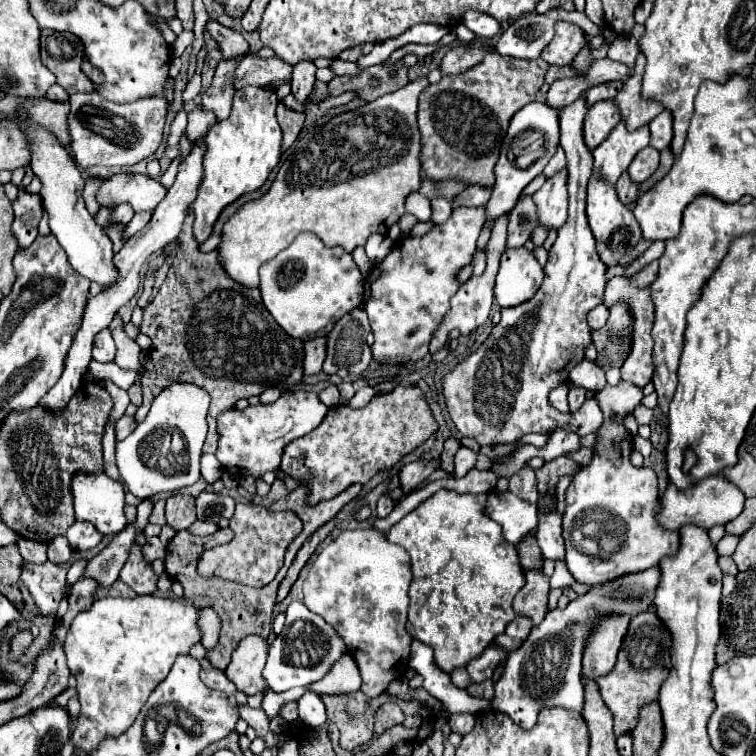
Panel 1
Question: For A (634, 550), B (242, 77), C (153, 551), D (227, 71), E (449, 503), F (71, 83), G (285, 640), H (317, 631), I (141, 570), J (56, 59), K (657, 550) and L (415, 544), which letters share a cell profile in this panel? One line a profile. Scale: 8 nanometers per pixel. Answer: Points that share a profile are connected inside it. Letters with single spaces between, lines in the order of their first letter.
A K
B
C
D
E L
F J
G H
I

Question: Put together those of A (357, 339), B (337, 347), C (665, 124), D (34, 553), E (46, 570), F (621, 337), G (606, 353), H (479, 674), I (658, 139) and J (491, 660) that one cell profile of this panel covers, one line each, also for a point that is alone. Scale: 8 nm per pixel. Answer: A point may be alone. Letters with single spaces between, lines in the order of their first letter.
A B
C I
D
E
F G
H J

